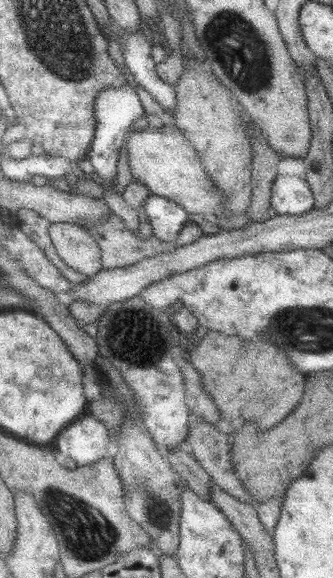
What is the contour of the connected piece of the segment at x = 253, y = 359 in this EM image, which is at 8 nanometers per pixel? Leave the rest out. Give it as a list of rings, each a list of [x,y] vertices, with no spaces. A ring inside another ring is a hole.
[[[208,330],[193,353],[190,353],[189,362],[200,373],[200,385],[212,397],[222,421],[229,424],[241,416],[246,419],[245,423],[255,423],[261,431],[274,428],[294,410],[306,388],[307,375],[294,369],[285,352],[276,345],[271,345],[262,335],[253,340],[243,340],[239,336],[227,336]]]

